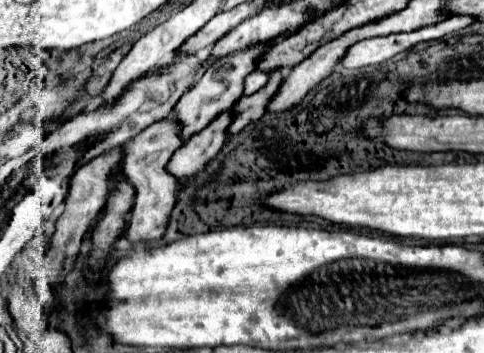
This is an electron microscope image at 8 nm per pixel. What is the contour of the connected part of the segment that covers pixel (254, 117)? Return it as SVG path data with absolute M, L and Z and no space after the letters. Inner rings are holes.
M275 70L269 74L269 82L257 94L243 96L239 98L239 102L235 102L235 122L231 122L231 126L227 128L229 136L239 134L245 126L249 126L251 122L257 122L265 114L265 106L271 100L271 96L277 92L281 80L283 80L281 72Z

